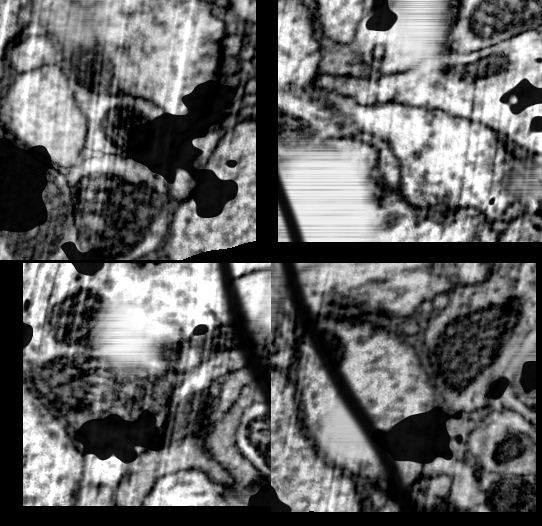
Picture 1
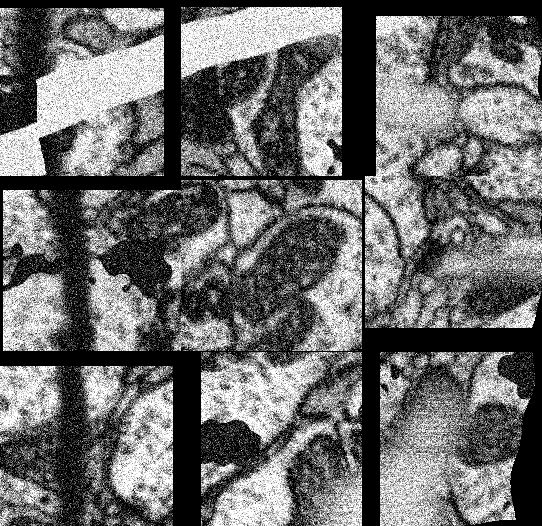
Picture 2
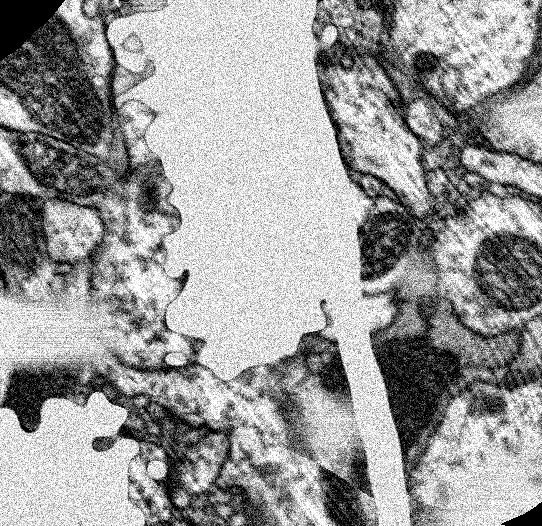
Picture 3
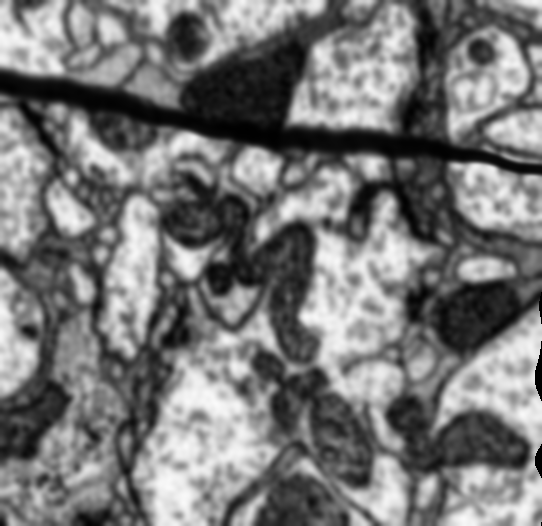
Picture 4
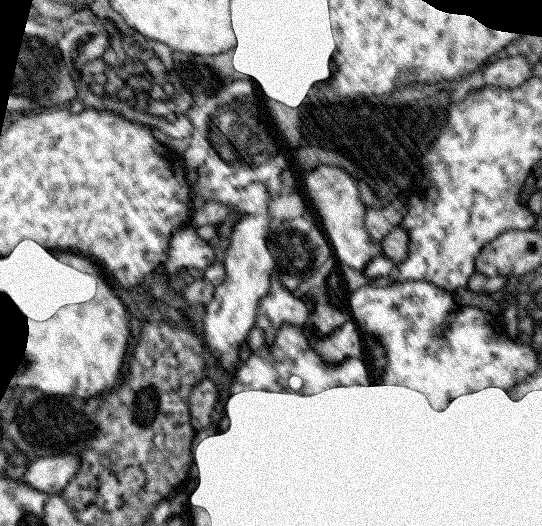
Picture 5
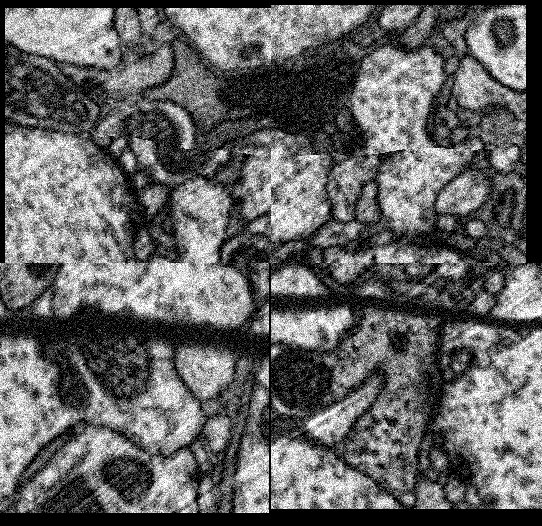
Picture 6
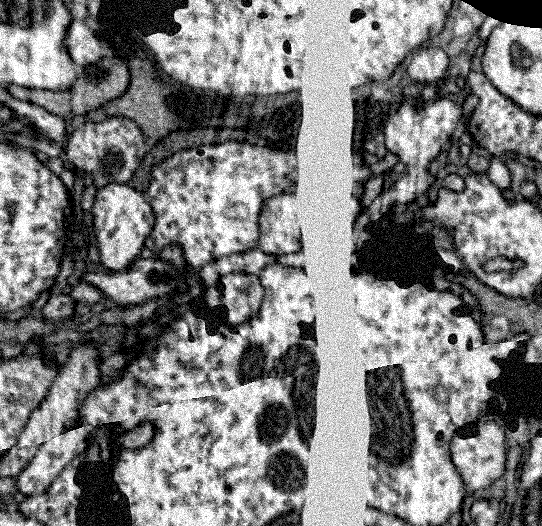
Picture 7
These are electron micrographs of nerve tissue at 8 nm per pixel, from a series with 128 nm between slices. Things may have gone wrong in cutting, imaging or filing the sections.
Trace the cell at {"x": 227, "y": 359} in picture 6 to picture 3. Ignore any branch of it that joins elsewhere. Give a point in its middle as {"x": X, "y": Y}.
{"x": 72, "y": 233}

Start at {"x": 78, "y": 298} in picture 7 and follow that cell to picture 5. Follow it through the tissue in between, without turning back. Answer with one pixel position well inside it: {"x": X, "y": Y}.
{"x": 215, "y": 274}

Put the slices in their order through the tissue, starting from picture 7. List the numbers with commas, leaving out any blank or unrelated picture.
7, 6, 5, 4, 3, 2, 1

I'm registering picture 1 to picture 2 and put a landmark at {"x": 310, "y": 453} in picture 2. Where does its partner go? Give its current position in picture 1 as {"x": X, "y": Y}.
{"x": 457, "y": 86}

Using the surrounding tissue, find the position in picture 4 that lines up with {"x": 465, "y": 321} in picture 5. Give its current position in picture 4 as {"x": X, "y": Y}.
{"x": 376, "y": 213}

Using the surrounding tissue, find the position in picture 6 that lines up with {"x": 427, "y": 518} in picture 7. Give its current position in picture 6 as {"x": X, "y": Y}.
{"x": 156, "y": 434}

